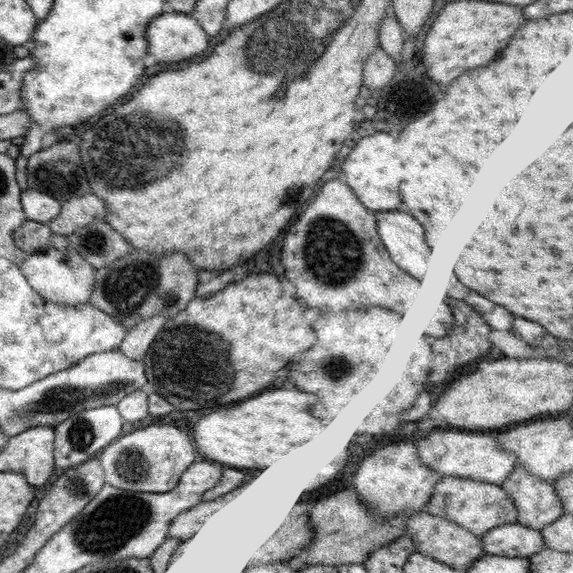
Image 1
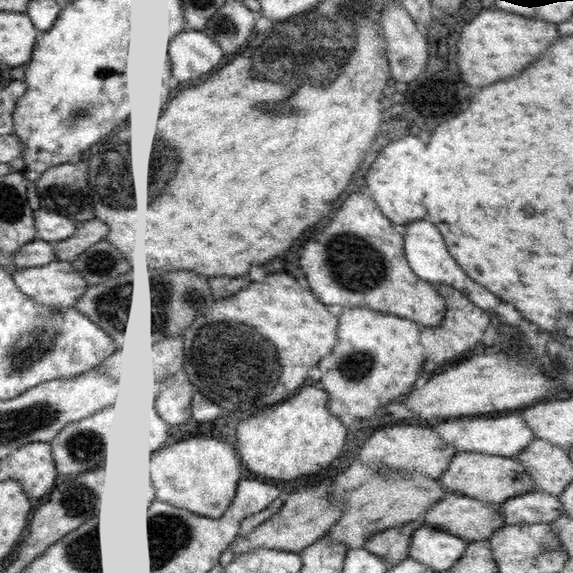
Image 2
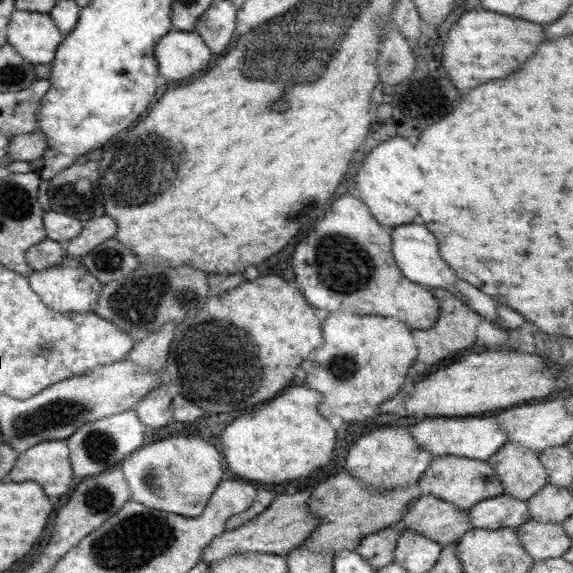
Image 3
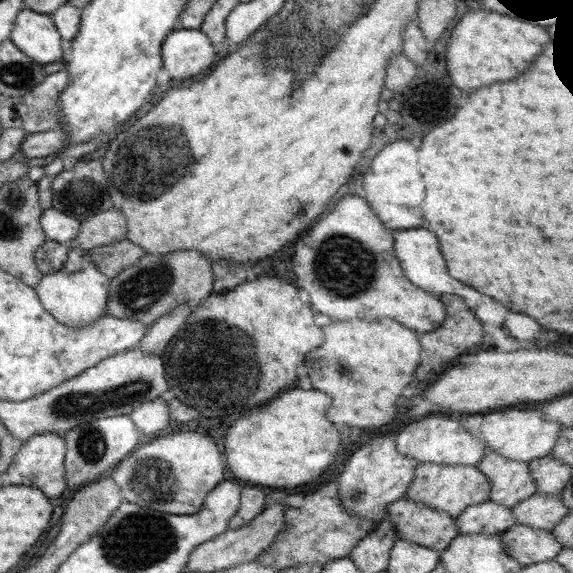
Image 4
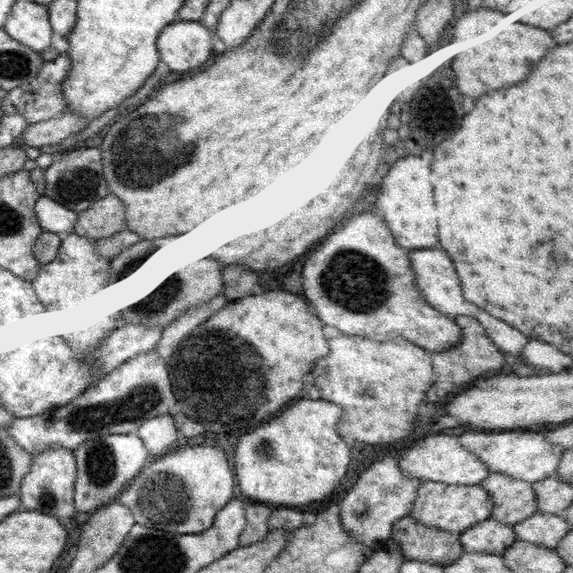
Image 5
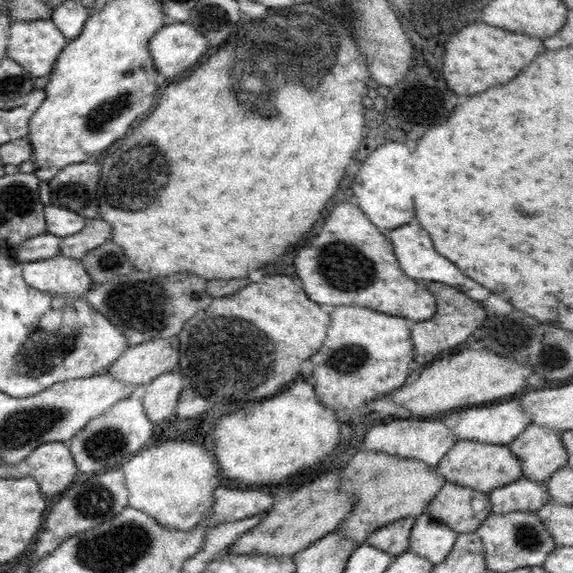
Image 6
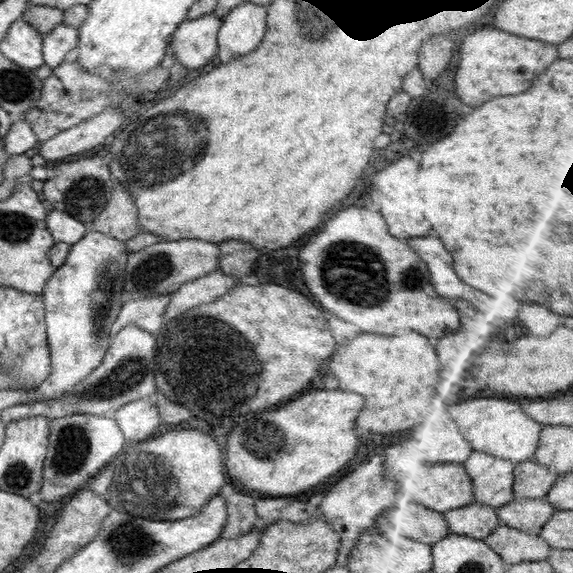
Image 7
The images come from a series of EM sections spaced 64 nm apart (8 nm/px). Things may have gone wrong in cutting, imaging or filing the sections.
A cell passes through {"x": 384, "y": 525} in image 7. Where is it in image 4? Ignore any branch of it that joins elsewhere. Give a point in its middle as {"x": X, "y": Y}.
{"x": 417, "y": 524}

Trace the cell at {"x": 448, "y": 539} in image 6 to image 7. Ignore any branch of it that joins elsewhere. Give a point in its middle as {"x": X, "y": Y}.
{"x": 406, "y": 557}

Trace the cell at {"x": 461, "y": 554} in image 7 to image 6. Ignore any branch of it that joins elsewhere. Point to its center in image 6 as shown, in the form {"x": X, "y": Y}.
{"x": 514, "y": 541}

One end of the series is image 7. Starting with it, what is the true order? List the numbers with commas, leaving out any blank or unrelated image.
7, 5, 4, 1, 3, 2, 6

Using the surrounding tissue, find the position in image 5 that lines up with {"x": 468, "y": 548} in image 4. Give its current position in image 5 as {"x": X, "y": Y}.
{"x": 477, "y": 562}

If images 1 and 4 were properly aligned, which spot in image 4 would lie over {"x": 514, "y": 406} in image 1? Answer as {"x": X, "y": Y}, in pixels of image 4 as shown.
{"x": 497, "y": 394}

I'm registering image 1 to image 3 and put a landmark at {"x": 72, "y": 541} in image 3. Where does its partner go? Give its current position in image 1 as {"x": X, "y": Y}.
{"x": 51, "y": 529}

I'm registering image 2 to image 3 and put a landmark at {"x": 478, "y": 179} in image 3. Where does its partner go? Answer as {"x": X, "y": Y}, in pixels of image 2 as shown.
{"x": 487, "y": 179}

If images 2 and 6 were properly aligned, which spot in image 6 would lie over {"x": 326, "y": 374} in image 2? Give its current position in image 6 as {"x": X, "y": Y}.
{"x": 319, "y": 369}

